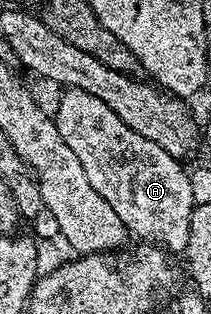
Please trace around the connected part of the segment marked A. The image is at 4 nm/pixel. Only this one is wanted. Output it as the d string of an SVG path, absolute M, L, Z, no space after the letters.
M66 88L62 93L64 94L53 118L64 143L78 156L91 187L111 204L132 236L135 234L141 237L140 240L161 246L171 253L172 251L177 254L184 252L189 242L190 215L193 214L195 203L189 173L183 171L182 162L164 151L163 147L154 140L133 131L111 107L107 106L107 103L103 103L95 95L90 95L79 88Z

